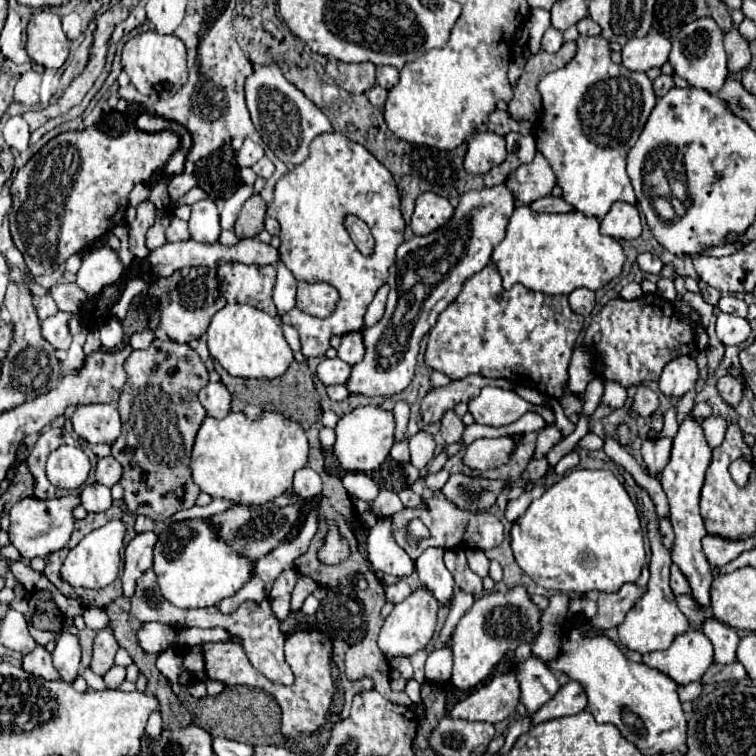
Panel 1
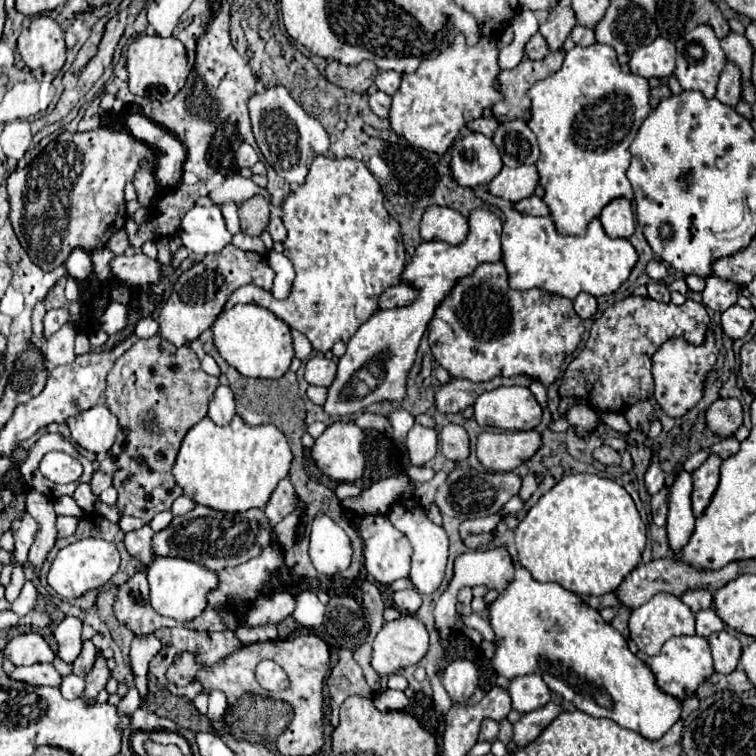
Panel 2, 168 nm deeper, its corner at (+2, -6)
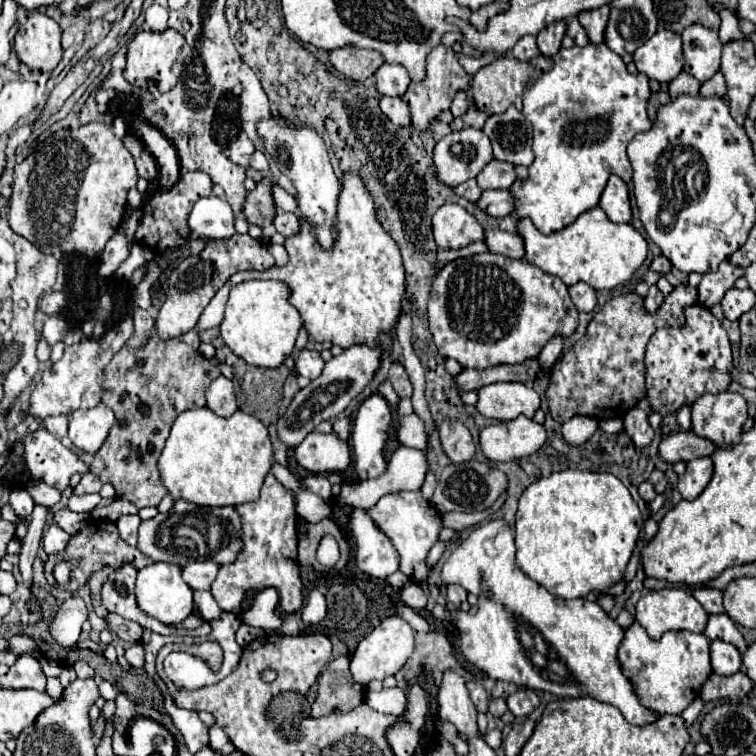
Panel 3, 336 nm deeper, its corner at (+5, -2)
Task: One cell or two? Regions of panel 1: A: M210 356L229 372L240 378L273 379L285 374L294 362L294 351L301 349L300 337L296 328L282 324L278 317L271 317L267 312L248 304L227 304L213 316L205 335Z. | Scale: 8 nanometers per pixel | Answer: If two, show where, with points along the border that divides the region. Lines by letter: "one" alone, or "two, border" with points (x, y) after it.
A: two, border (282, 324), (281, 328), (284, 338), (294, 350)

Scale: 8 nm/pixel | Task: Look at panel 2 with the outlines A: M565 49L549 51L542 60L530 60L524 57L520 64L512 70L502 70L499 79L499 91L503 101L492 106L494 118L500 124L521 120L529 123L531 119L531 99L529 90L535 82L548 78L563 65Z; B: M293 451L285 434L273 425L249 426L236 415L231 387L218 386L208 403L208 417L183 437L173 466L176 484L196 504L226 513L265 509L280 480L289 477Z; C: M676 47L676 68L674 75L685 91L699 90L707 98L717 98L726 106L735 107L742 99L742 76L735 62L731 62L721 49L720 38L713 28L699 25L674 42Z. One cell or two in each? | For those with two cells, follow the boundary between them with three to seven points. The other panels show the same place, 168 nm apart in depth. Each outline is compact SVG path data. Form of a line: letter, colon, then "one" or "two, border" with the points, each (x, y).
A: one
B: two, border (235, 414), (225, 425), (218, 425), (208, 417)
C: two, border (728, 60), (720, 71), (714, 97)

